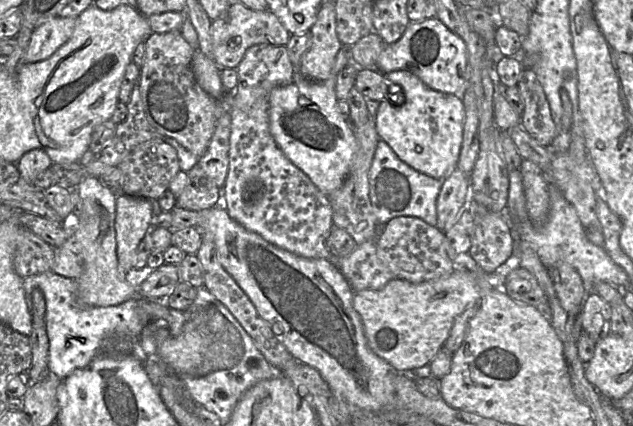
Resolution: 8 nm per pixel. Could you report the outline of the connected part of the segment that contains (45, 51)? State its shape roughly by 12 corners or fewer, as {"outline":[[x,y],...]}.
{"outline":[[50,18],[31,34],[25,63],[52,56],[77,18]]}

